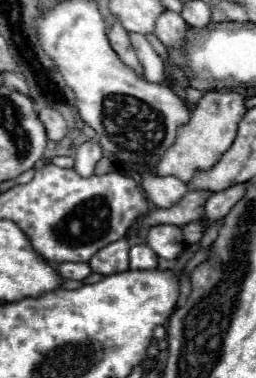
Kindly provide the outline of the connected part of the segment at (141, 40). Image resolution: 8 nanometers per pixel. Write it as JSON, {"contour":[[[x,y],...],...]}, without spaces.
{"contour":[[[129,34],[129,40],[137,52],[137,58],[141,60],[143,68],[145,68],[145,80],[153,82],[153,84],[161,84],[165,80],[163,74],[163,60],[157,56],[157,52],[151,48],[151,44],[147,42],[147,38],[143,34]]]}

